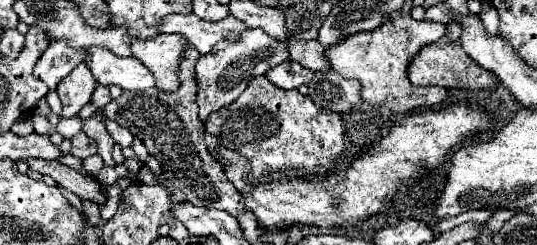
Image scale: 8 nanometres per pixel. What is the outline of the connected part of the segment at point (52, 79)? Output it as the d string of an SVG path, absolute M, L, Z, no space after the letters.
M62 39L52 41L34 65L34 77L44 81L48 89L54 91L56 85L84 59L84 55L84 49L70 49Z

